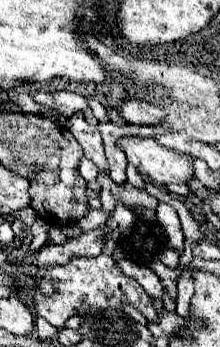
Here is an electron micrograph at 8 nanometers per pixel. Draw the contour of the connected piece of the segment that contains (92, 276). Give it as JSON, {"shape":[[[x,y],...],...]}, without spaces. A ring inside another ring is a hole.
{"shape":[[[107,239],[101,255],[97,255],[97,257],[71,259],[65,265],[51,267],[49,273],[55,279],[55,293],[51,297],[43,297],[41,293],[35,293],[35,311],[57,329],[65,327],[65,321],[69,317],[73,317],[75,311],[83,311],[83,313],[87,309],[101,309],[103,311],[103,309],[107,309],[107,305],[113,309],[123,309],[123,303],[135,307],[139,313],[143,313],[147,317],[147,321],[157,321],[153,299],[145,293],[145,289],[135,279],[129,279],[121,271],[117,259],[113,257],[117,245],[119,245],[117,241]]]}

